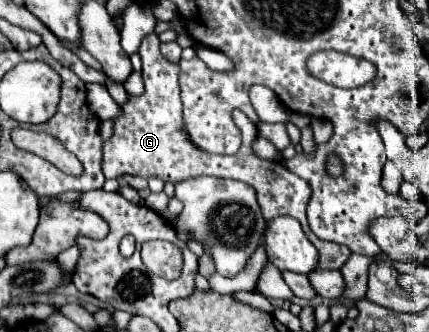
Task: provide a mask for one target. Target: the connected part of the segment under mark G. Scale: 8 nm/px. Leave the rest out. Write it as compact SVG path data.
M152 32L152 34L146 34L144 40L140 42L142 77L146 84L146 92L142 96L130 96L128 104L122 106L124 116L114 120L114 134L108 142L104 142L104 162L102 162L104 176L106 178L120 178L124 174L144 176L144 178L158 176L164 182L182 182L186 178L206 174L206 176L246 182L256 190L258 204L262 208L264 218L272 220L276 216L294 216L300 220L304 234L320 252L318 270L338 270L350 258L352 252L342 244L324 242L316 238L316 234L312 234L306 220L306 206L312 196L312 188L308 186L306 180L286 170L280 162L262 160L252 152L252 142L256 140L258 130L244 112L236 110L232 114L232 120L242 134L242 146L236 156L208 154L188 140L188 134L184 130L184 120L182 120L182 100L180 100L180 88L178 88L180 68L162 56L156 40L158 36Z

